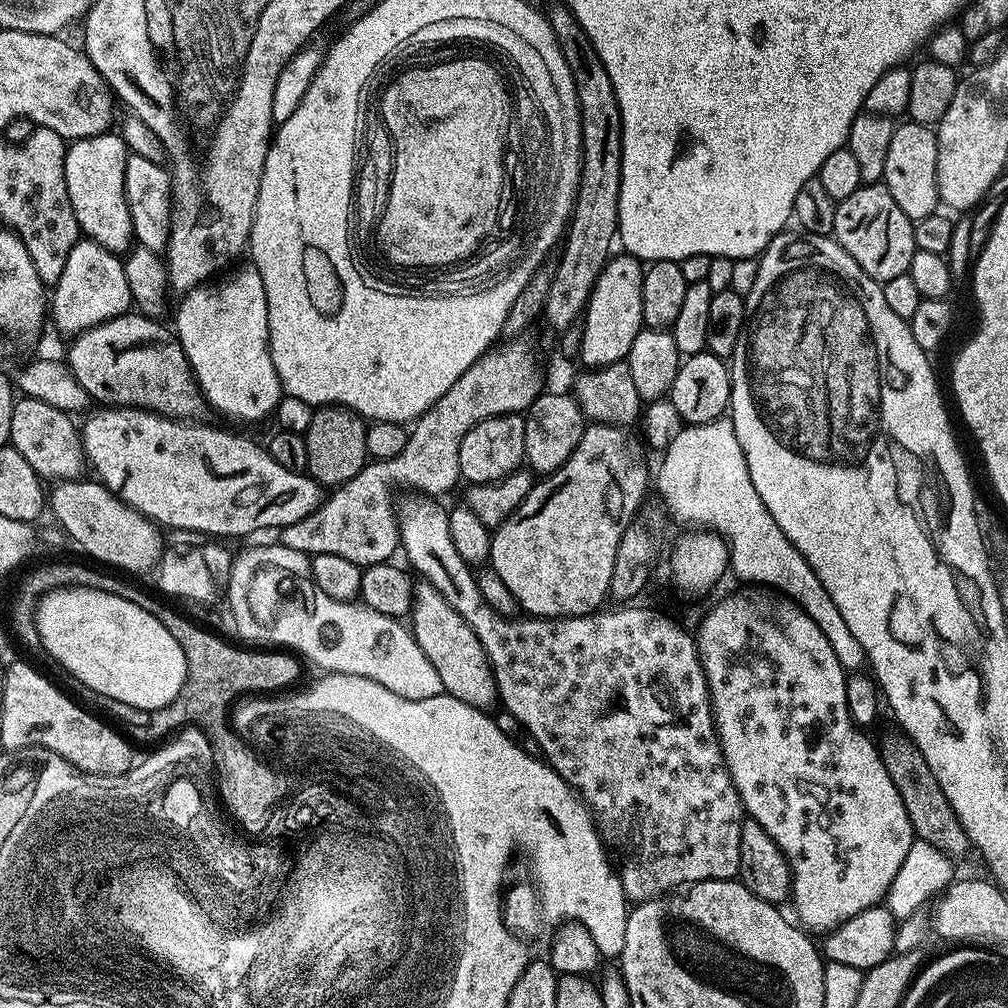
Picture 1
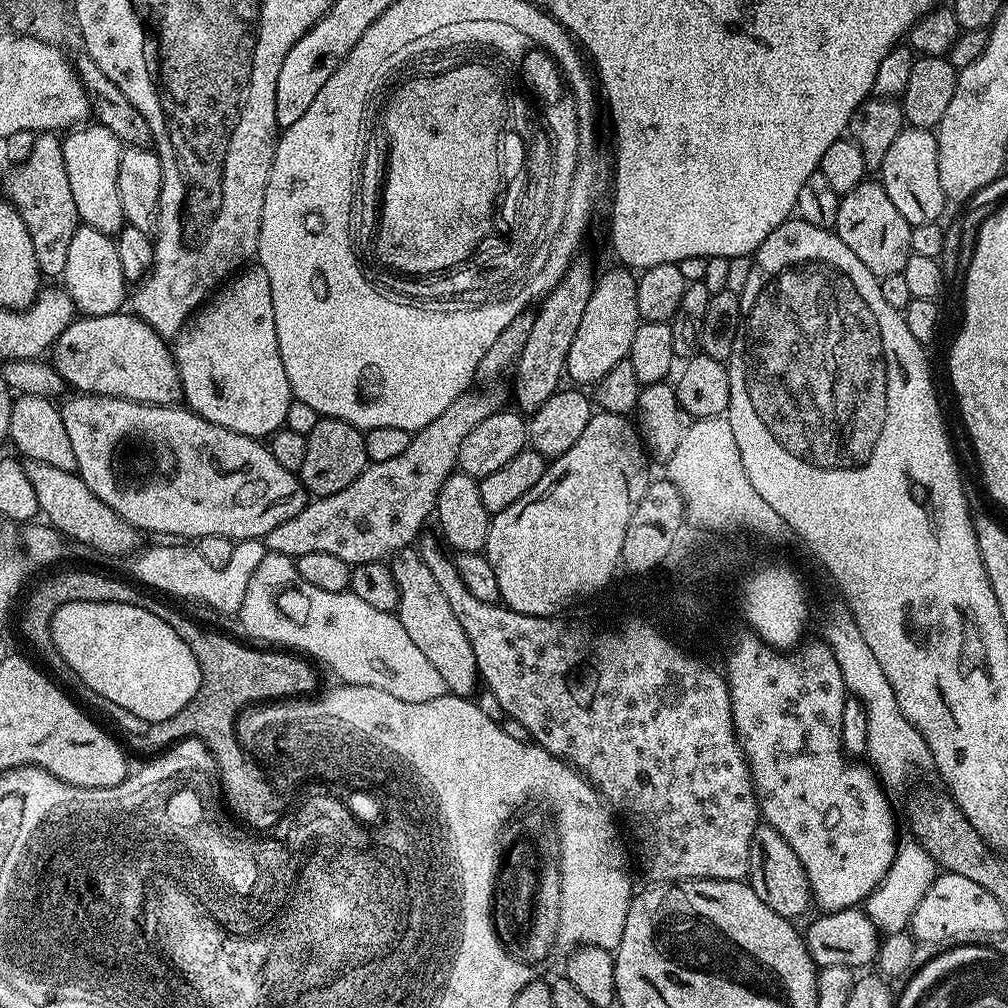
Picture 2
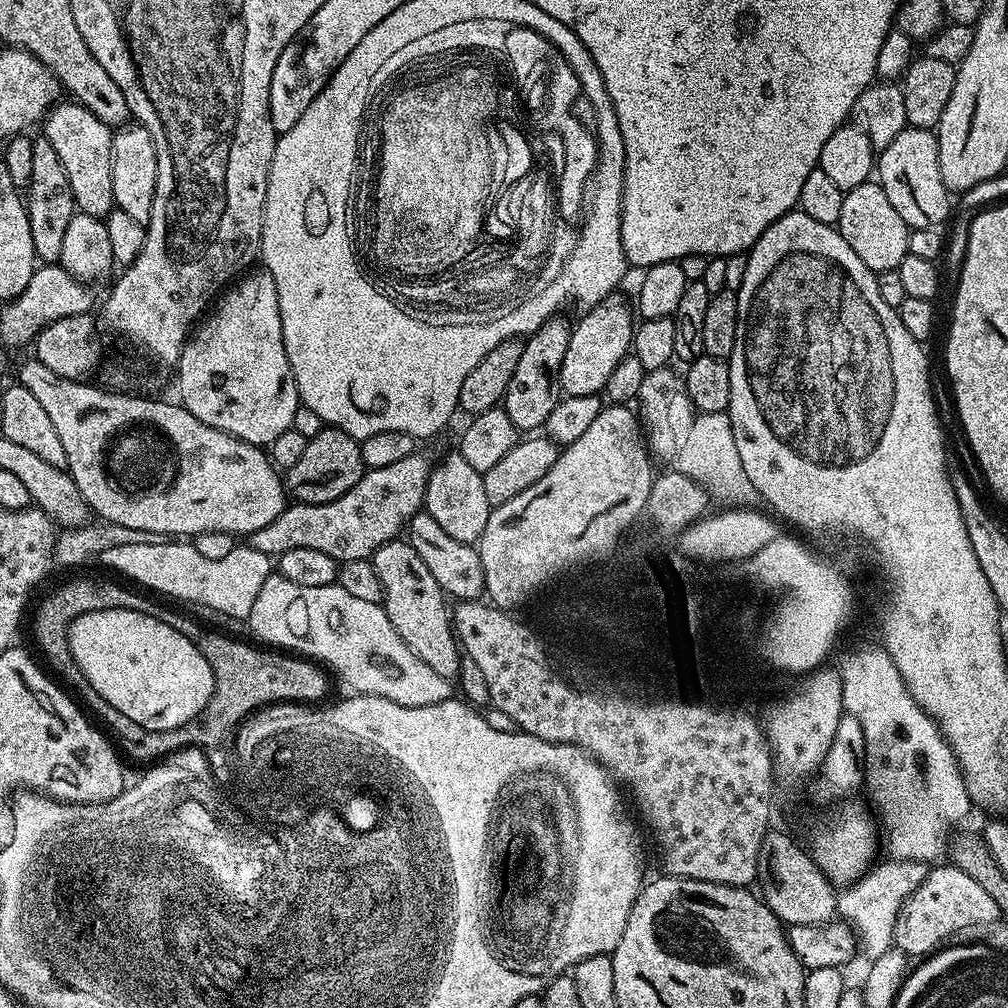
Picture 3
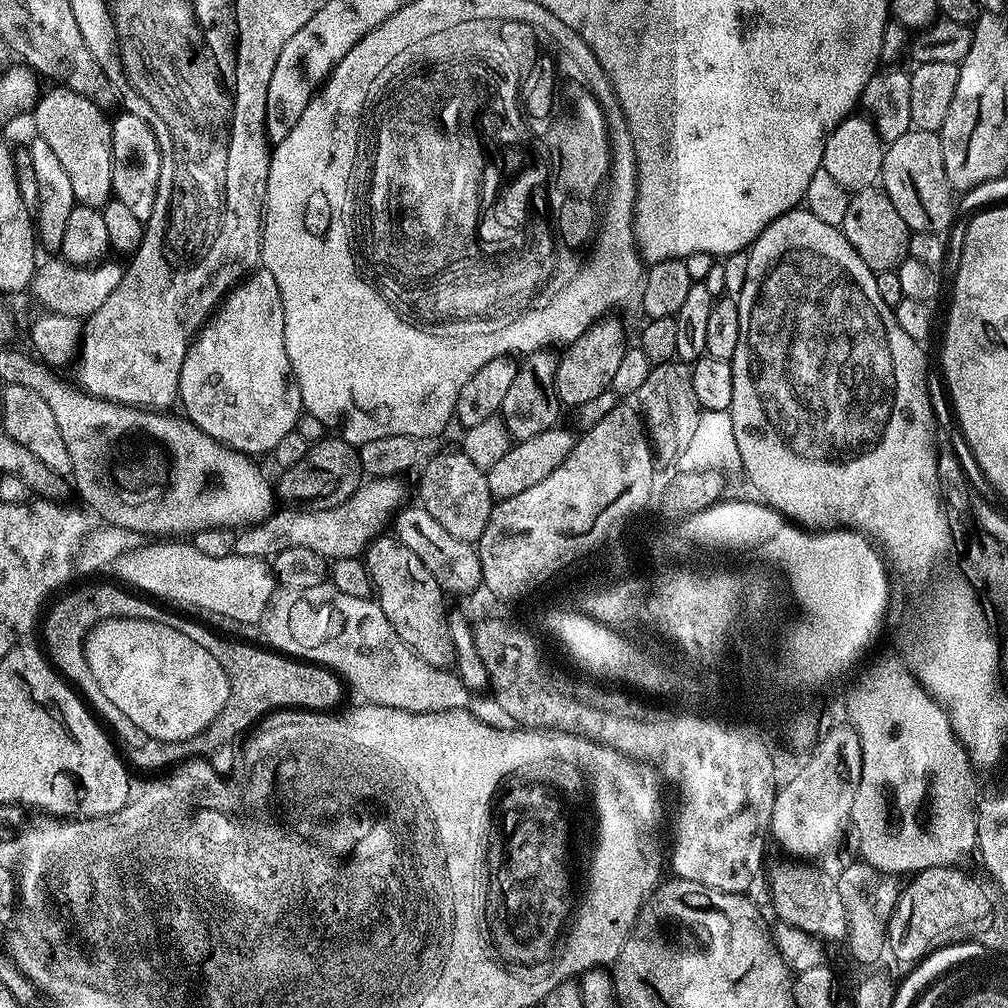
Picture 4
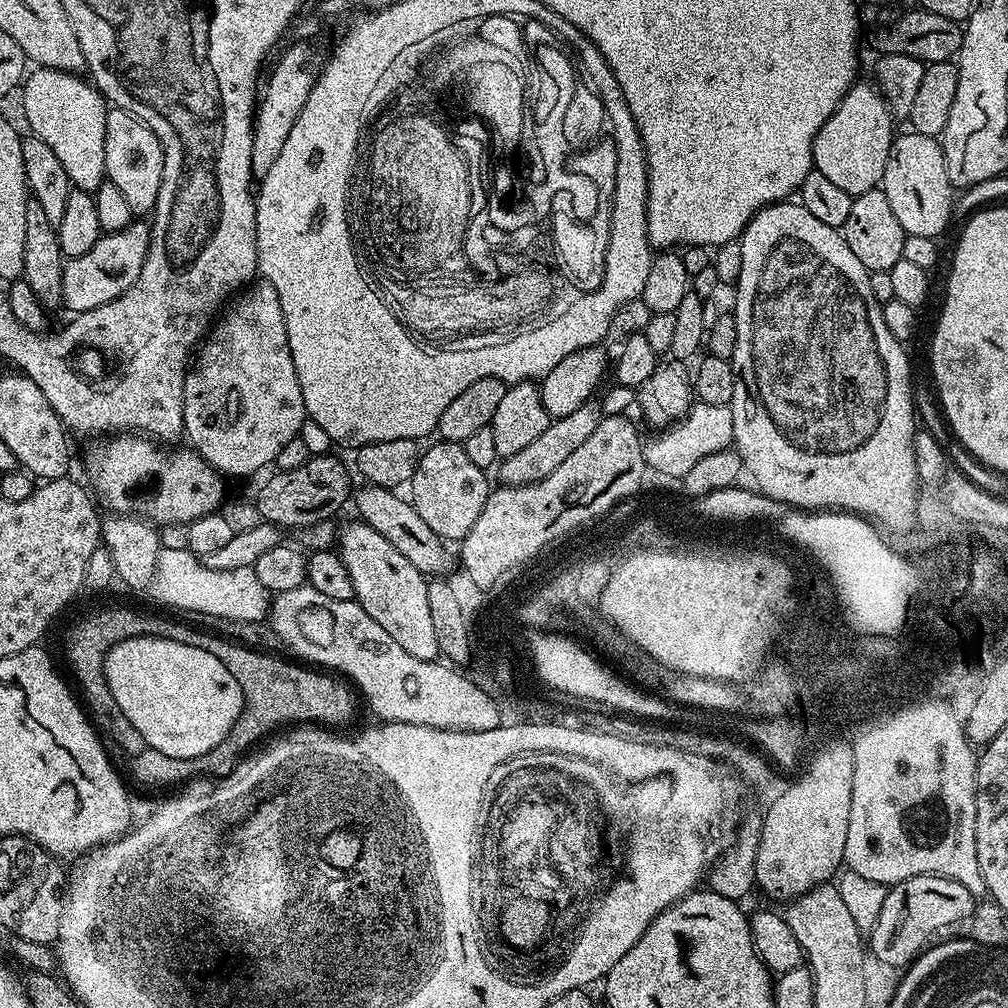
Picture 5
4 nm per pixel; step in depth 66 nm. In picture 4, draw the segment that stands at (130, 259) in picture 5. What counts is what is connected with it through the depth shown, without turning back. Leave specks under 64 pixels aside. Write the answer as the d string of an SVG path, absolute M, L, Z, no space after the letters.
M48 258L45 264L43 261L37 267L30 285L30 292L33 292L45 304L43 307L49 312L86 318L90 314L94 314L94 310L98 310L98 306L102 306L102 302L106 302L106 298L110 298L110 293L118 287L118 282L122 282L124 277L125 265L107 260L85 266L69 264L63 258Z

